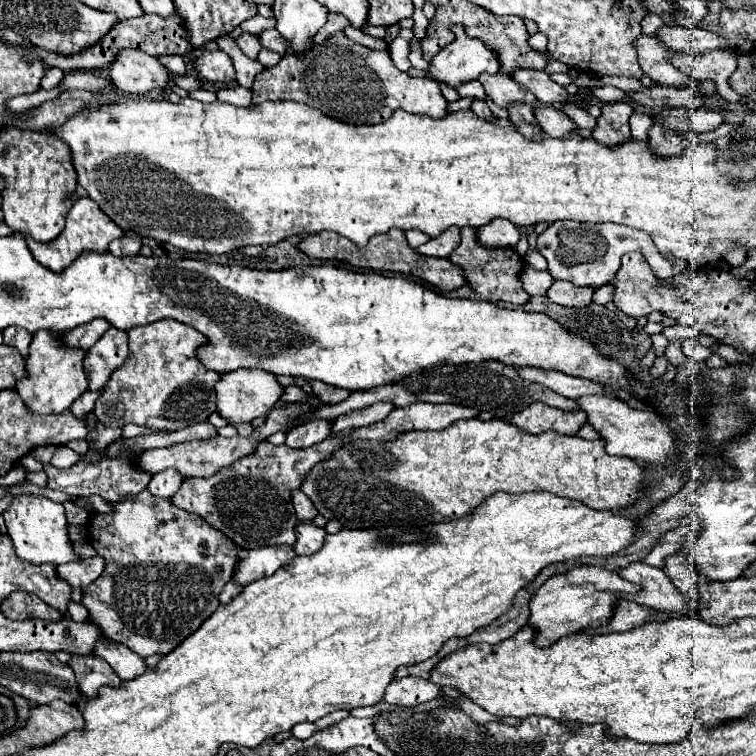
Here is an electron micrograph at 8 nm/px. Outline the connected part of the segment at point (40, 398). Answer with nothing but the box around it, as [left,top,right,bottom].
[16,331,88,413]

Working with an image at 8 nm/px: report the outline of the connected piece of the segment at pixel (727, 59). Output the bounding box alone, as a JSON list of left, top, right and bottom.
[672,51,741,103]

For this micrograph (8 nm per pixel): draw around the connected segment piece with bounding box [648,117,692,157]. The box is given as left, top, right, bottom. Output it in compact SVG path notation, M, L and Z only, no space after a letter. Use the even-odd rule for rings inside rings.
M654 117L654 125L648 131L648 139L650 139L654 151L660 157L678 155L686 147L692 145L692 137L690 135L675 133L674 131L662 131L662 123L658 123L658 117Z

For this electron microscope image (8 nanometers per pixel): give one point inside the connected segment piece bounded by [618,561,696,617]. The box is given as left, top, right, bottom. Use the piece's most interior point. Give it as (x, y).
(658, 591)

